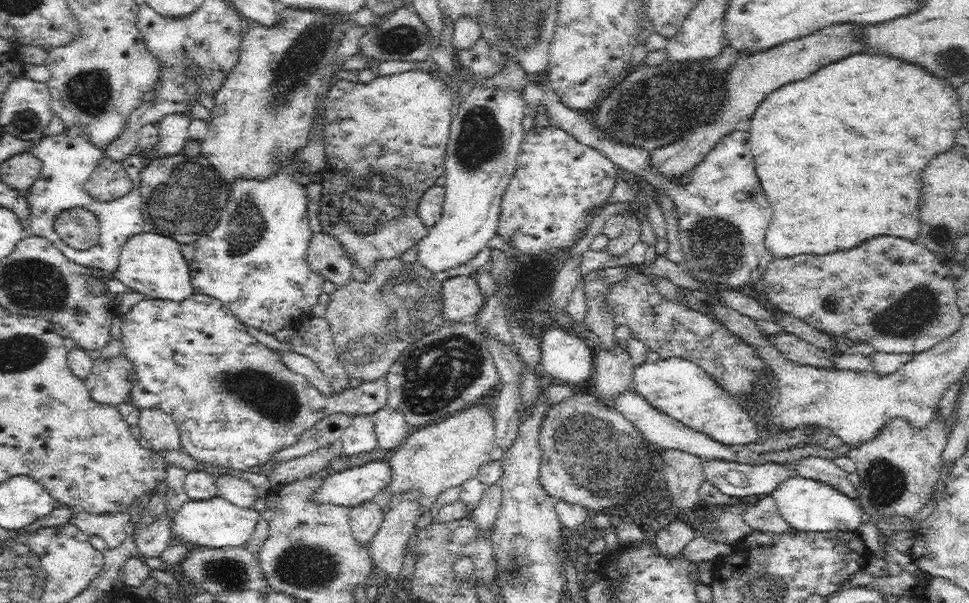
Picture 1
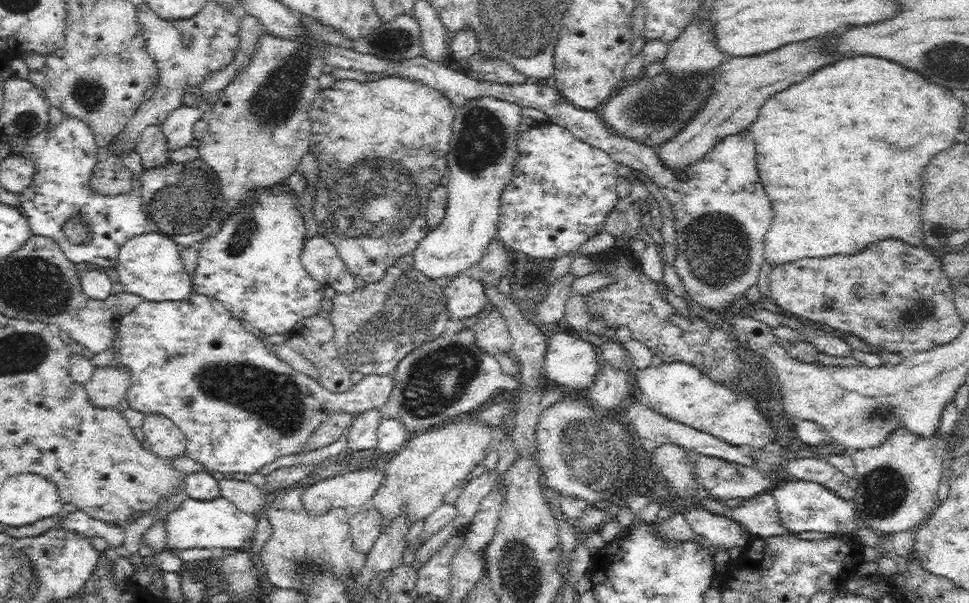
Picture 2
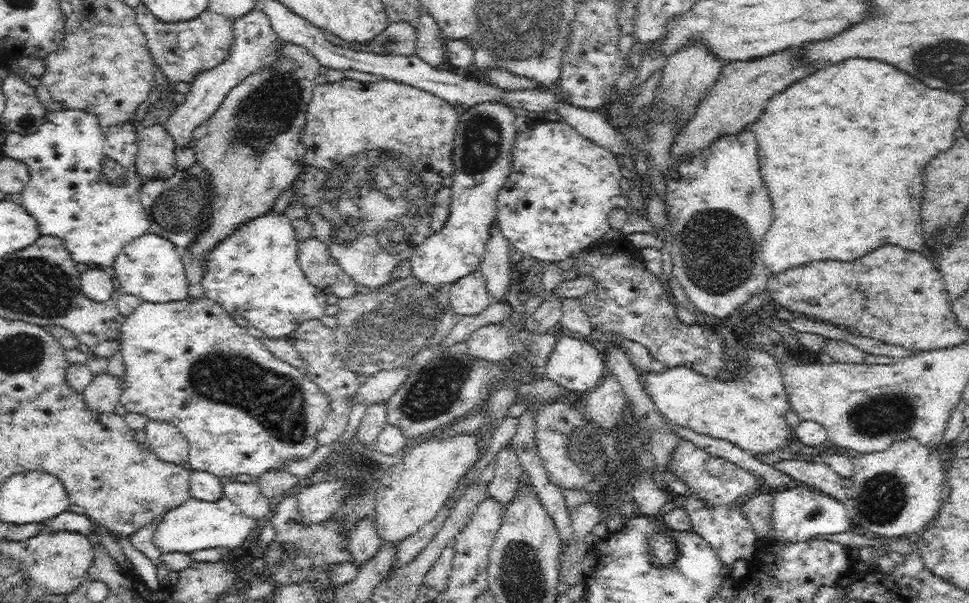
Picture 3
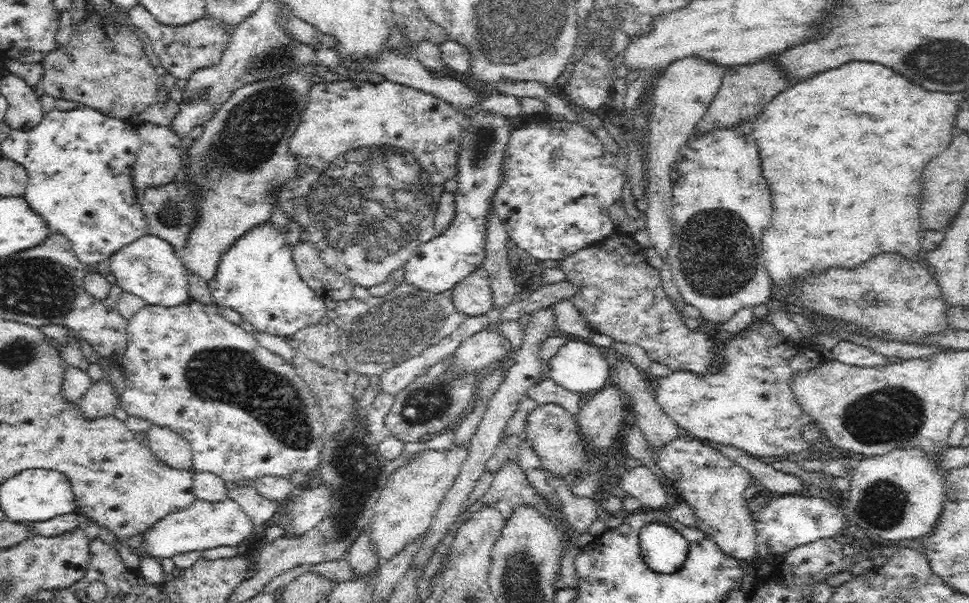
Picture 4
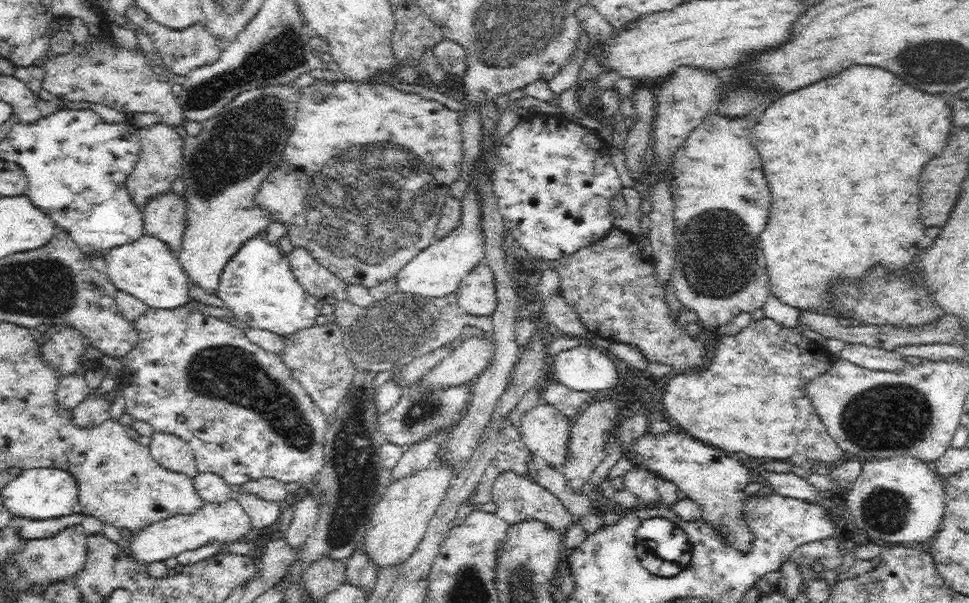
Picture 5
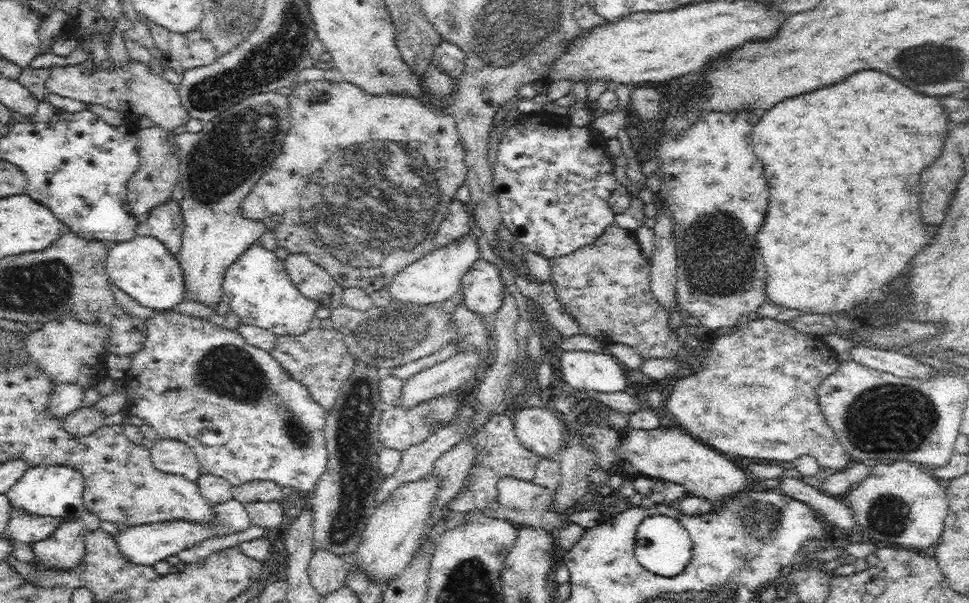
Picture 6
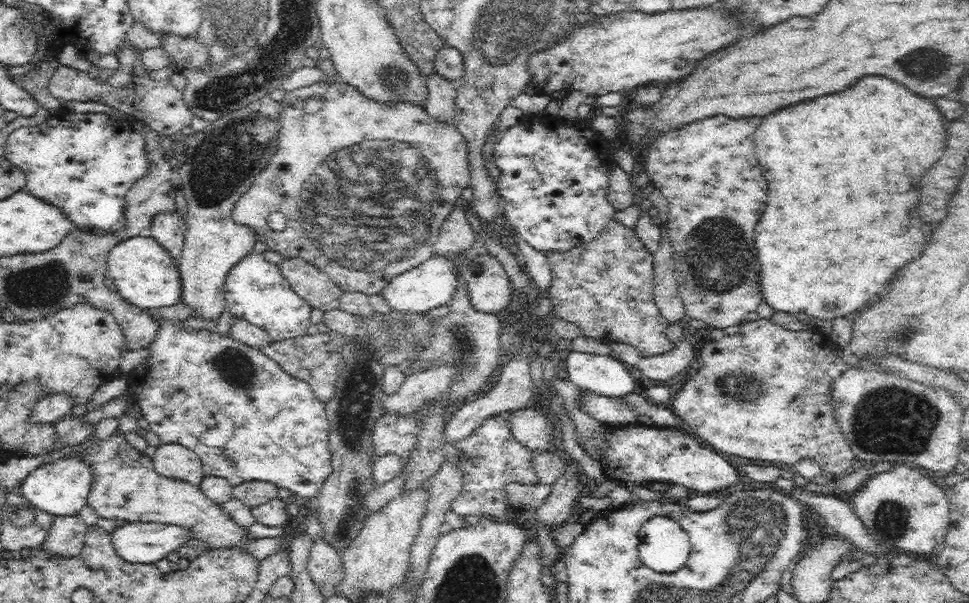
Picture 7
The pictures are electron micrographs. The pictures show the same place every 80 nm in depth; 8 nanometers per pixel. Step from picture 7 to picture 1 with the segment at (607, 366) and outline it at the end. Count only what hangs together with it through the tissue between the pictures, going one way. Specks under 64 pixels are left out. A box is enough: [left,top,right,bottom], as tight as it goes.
[539,328,595,386]

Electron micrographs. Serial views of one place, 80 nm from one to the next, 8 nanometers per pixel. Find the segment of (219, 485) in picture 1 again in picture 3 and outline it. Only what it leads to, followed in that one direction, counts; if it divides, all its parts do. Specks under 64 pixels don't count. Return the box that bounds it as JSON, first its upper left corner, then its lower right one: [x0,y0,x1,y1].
[222,479,271,520]

